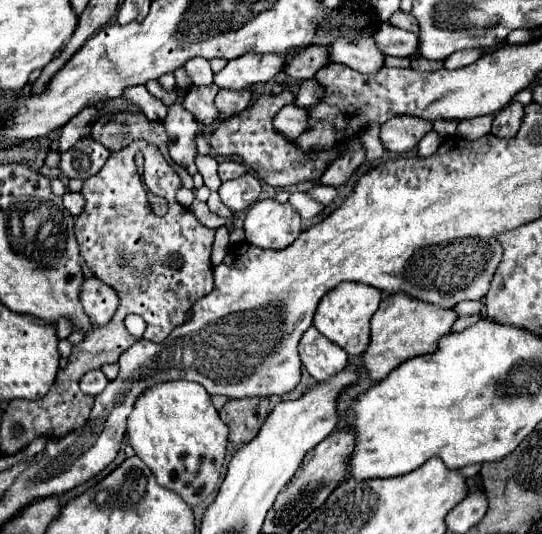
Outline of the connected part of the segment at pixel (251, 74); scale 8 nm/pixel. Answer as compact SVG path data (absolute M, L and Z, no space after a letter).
M245 54L229 60L227 66L215 74L215 84L225 90L241 90L257 82L271 80L283 66L285 56L279 54Z

